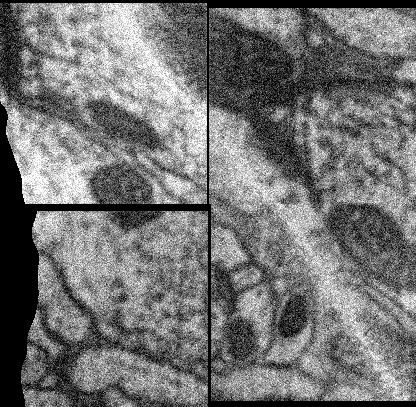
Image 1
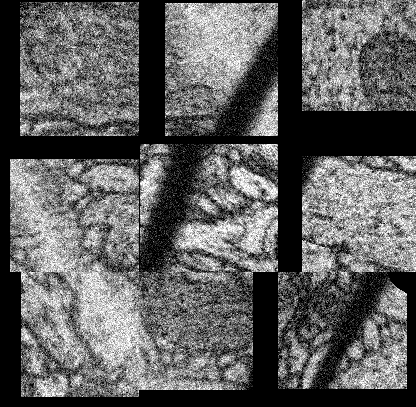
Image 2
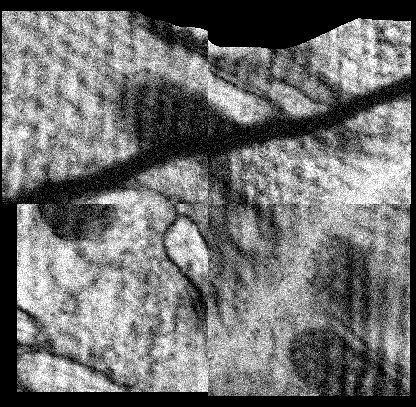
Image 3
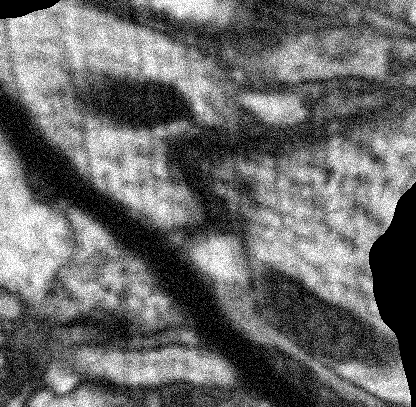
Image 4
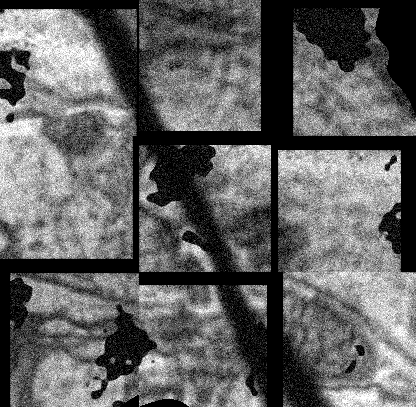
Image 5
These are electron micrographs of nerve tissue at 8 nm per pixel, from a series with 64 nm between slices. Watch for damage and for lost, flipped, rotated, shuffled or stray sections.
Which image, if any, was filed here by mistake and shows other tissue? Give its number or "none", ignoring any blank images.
2

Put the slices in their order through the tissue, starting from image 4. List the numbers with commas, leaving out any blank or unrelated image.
4, 1, 3, 5

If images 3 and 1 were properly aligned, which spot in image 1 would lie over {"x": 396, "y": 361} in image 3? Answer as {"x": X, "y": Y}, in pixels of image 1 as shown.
{"x": 410, "y": 312}

